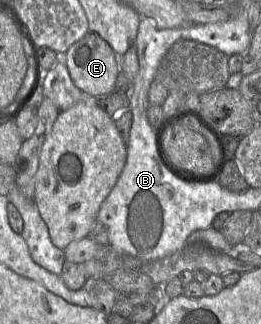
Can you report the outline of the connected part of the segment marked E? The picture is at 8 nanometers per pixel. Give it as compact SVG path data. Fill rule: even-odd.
M88 31L64 53L70 76L84 95L106 96L116 90L120 57L98 34Z

